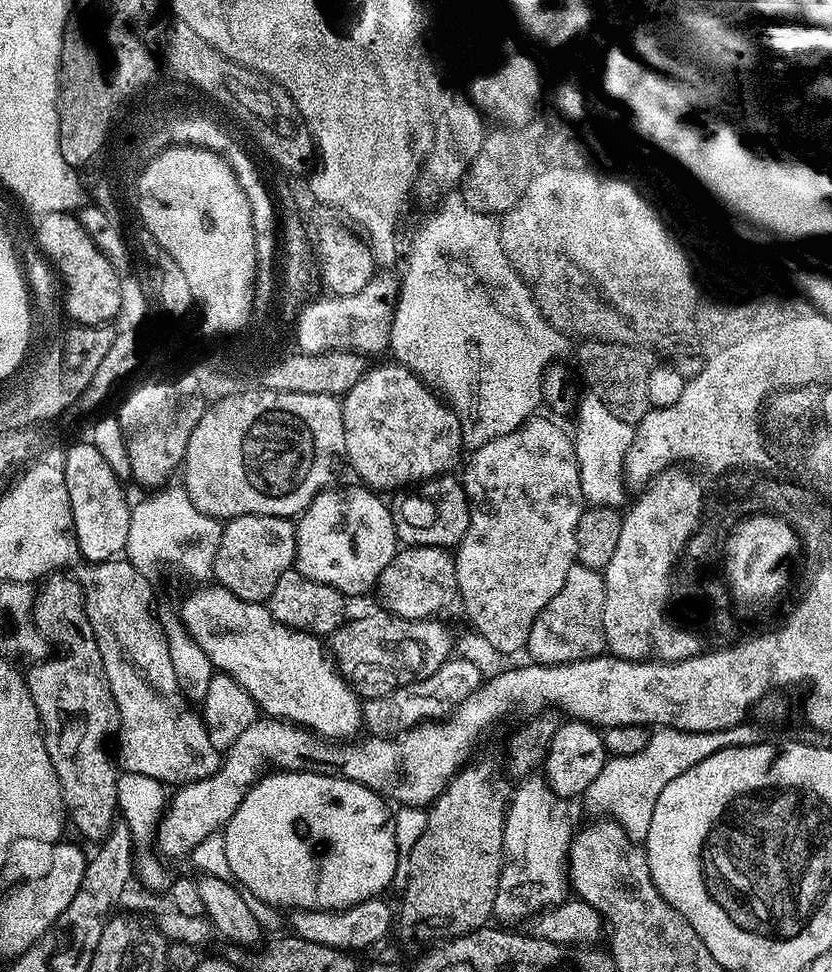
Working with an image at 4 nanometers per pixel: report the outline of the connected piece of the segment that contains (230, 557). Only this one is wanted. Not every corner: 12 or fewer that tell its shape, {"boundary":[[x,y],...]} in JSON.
{"boundary":[[227,521],[215,583],[264,604],[296,563],[296,524]]}

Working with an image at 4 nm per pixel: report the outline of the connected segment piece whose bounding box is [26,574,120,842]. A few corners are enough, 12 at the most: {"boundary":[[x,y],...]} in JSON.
{"boundary":[[45,579],[34,610],[68,648],[27,669],[67,819],[118,820],[120,723],[84,591]]}

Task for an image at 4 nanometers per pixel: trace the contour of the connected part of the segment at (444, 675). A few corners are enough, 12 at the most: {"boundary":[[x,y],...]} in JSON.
{"boundary":[[447,659],[438,696],[395,689],[361,703],[363,727],[391,739],[467,699],[484,681],[480,666]]}

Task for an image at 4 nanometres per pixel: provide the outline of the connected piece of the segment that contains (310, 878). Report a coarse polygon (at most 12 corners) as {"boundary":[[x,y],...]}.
{"boundary":[[265,774],[222,830],[253,901],[336,914],[406,872],[384,797]]}

